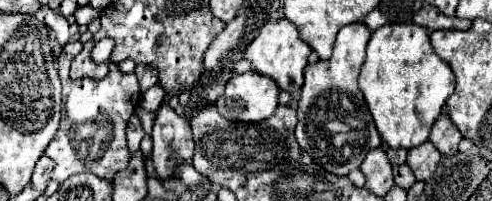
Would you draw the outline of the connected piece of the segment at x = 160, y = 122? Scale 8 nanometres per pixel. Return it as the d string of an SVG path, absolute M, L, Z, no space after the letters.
M162 103L162 107L156 111L152 141L152 161L162 181L172 179L174 169L182 161L192 161L194 141L190 135L190 123L186 117L176 115L168 103Z

